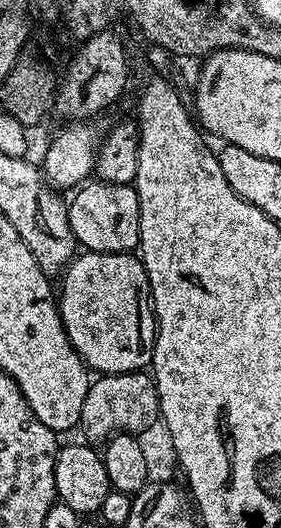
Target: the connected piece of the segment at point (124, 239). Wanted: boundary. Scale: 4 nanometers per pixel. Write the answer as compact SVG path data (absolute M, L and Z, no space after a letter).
M98 184L95 190L79 189L74 199L69 199L66 211L68 224L74 233L75 243L83 251L128 254L138 250L140 232L140 204L133 185L112 186Z

